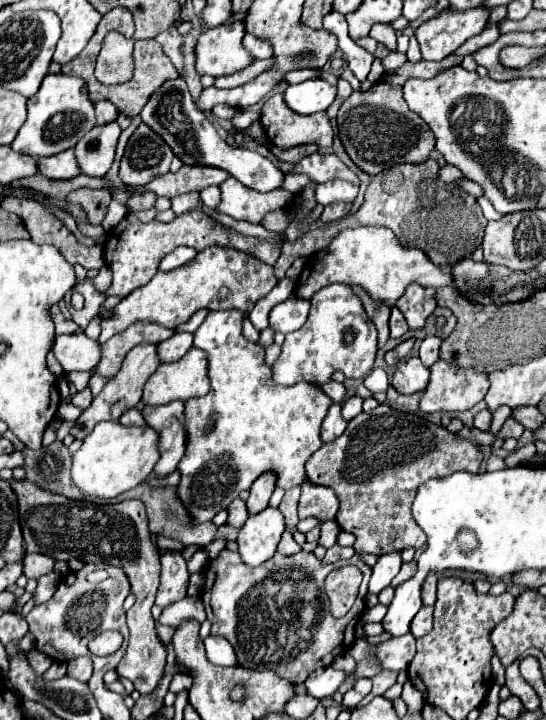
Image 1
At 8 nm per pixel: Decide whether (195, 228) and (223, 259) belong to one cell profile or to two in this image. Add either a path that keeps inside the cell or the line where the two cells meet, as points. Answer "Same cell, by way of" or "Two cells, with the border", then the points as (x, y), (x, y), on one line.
Two cells, with the border (199, 253), (211, 247), (236, 249), (273, 267)

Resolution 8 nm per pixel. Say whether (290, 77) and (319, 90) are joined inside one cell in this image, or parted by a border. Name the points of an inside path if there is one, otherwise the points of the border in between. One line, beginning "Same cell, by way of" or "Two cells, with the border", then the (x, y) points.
Two cells, with the border (289, 85), (300, 84), (300, 82), (305, 82), (306, 80), (312, 80), (312, 78), (320, 77)

